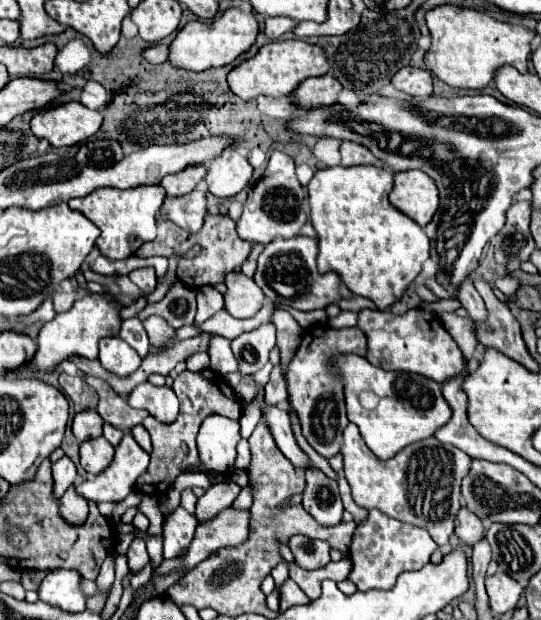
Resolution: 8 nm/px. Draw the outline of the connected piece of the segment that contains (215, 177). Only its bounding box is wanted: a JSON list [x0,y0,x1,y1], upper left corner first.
[205,149,253,197]

